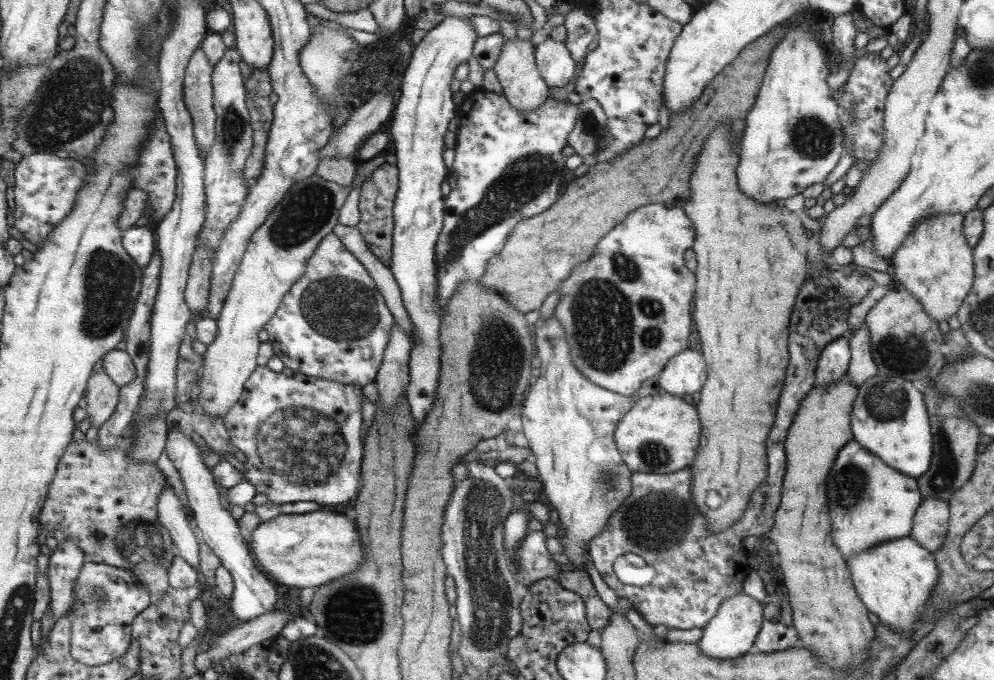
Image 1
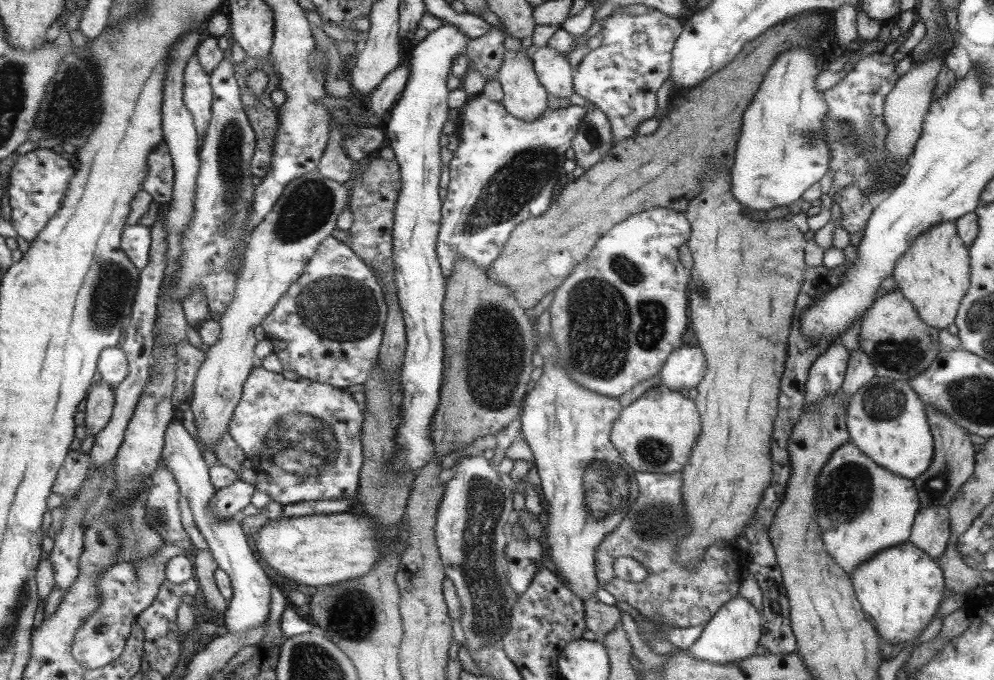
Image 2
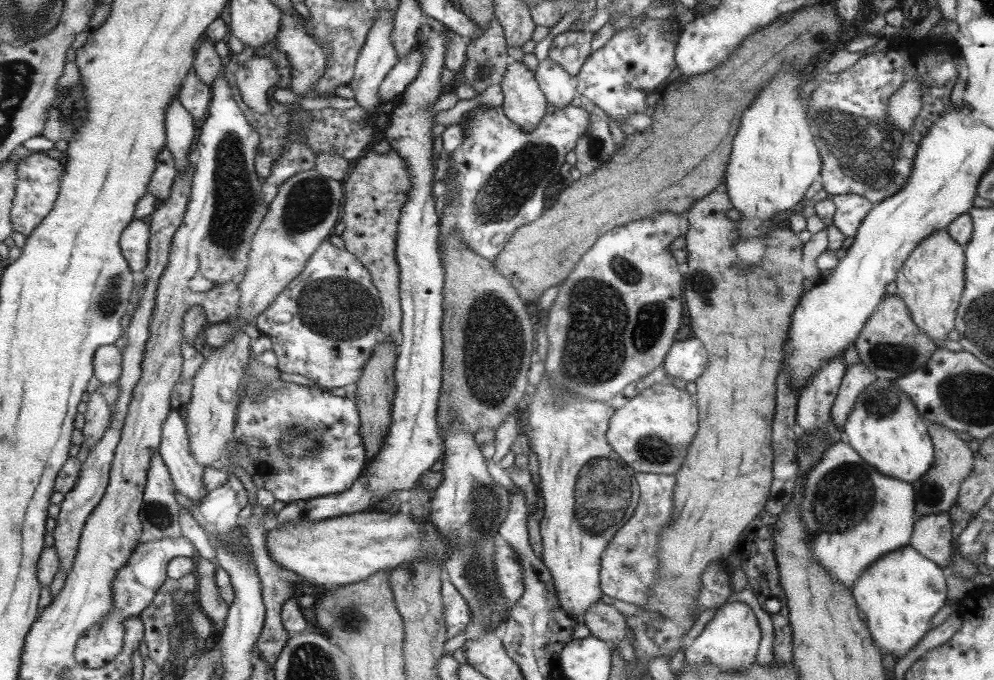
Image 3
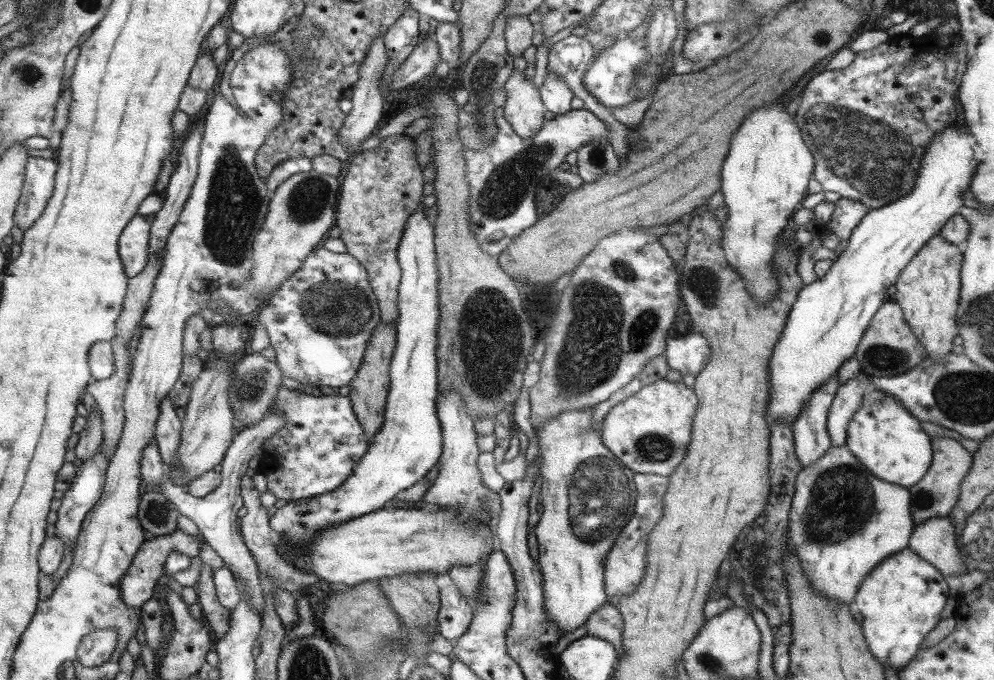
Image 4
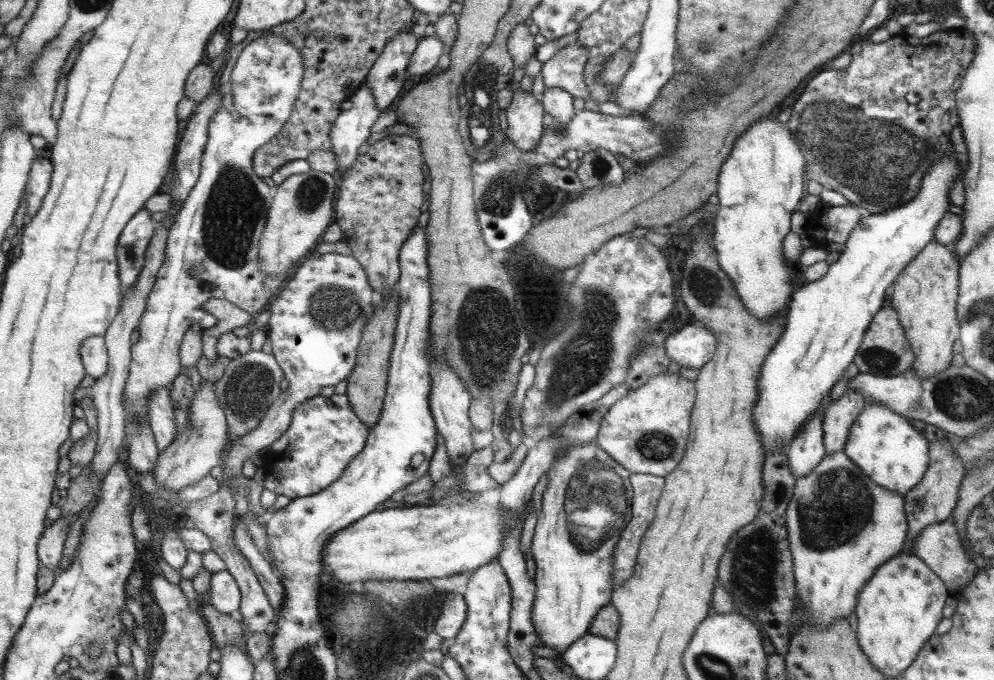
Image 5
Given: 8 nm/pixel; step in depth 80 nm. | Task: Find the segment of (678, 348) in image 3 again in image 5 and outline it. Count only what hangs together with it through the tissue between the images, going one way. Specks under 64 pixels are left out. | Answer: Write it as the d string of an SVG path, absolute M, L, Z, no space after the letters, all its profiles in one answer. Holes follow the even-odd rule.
M692 323L666 335L666 355L681 367L701 369L716 352L716 336L701 325Z

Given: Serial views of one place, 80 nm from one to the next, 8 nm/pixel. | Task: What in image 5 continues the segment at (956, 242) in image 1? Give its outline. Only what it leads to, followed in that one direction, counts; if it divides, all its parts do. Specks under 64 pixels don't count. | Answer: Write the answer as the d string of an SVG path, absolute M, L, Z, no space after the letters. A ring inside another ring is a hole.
M934 239L923 247L911 263L897 275L892 284L893 292L889 297L889 304L899 313L900 324L903 325L908 344L911 344L912 355L916 358L910 370L923 380L945 370L951 360L951 344L959 338L959 320L956 316L956 300L959 292L959 260L956 253L945 245L937 244Z

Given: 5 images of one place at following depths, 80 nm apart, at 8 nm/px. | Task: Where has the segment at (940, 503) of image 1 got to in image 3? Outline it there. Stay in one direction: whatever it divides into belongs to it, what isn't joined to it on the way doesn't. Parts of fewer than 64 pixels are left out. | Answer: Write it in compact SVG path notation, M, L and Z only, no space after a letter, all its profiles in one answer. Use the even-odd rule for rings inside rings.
M929 514L915 517L911 544L928 560L936 562L941 570L951 565L951 523L947 514Z

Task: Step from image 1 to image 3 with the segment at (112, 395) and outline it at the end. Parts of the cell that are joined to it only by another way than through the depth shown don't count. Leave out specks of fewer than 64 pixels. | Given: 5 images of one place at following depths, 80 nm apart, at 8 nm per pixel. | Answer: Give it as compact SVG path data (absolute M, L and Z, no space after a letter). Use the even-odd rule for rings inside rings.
M95 390L89 396L85 415L86 425L82 430L84 435L82 446L90 452L104 439L105 433L112 424L113 414L104 396Z

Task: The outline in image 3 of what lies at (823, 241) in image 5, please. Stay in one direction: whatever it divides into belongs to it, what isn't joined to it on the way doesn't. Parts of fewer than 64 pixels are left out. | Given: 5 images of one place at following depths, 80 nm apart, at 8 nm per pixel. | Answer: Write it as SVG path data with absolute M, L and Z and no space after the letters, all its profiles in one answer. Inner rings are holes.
M858 194L833 195L834 204L832 225L847 238L855 236L865 216L871 211L873 204Z

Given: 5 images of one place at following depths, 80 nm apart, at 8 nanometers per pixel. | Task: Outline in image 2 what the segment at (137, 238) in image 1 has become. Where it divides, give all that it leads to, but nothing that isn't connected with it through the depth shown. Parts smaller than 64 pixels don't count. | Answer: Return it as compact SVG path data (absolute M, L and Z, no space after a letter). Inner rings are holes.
M143 224L128 226L122 237L122 247L133 264L144 269L150 261L152 228Z

